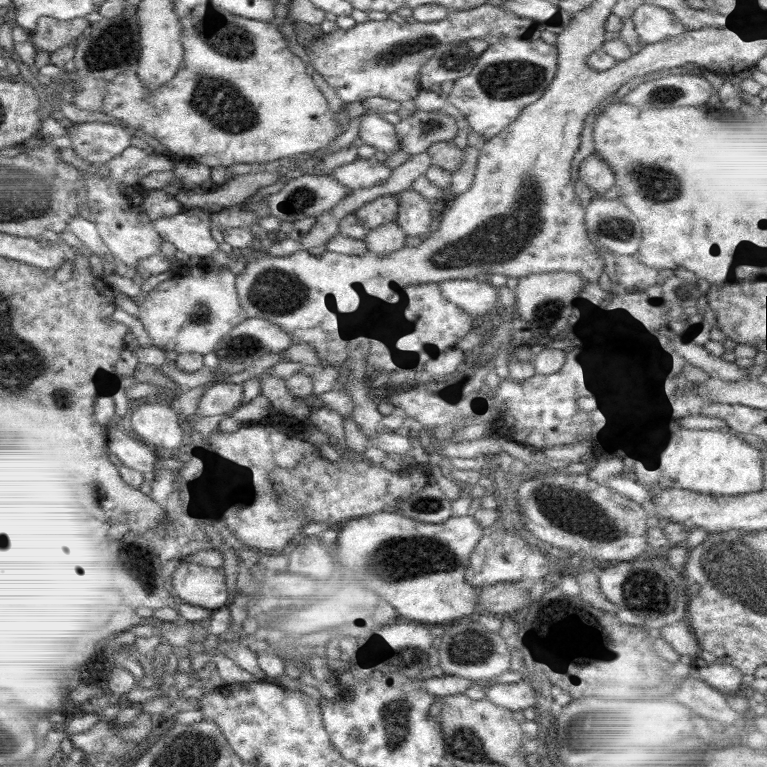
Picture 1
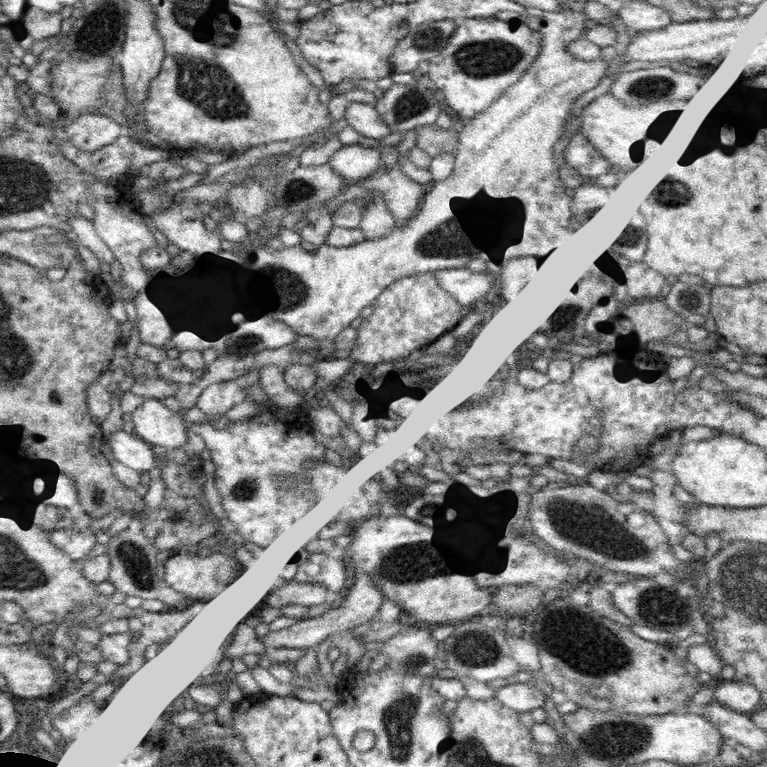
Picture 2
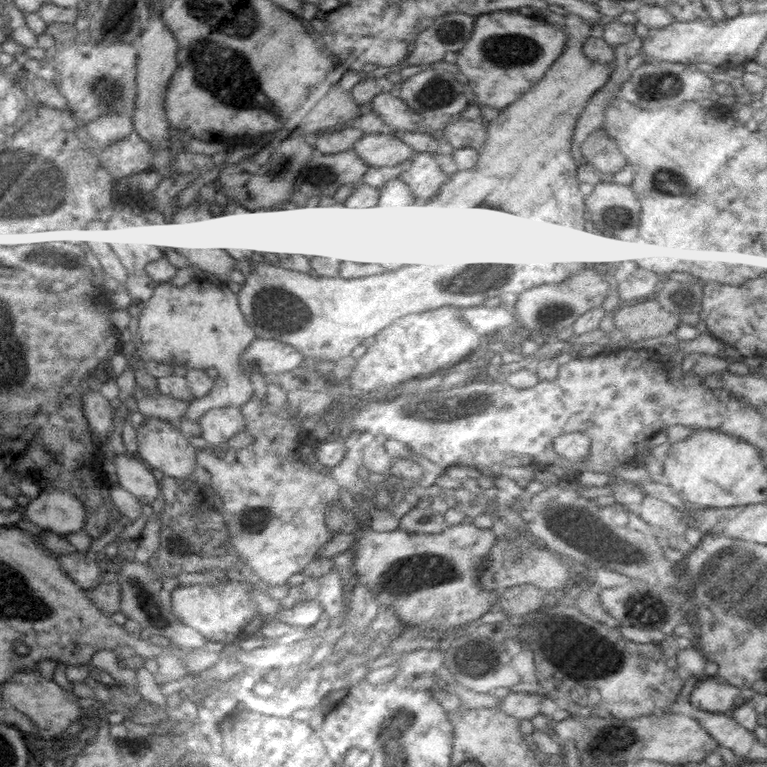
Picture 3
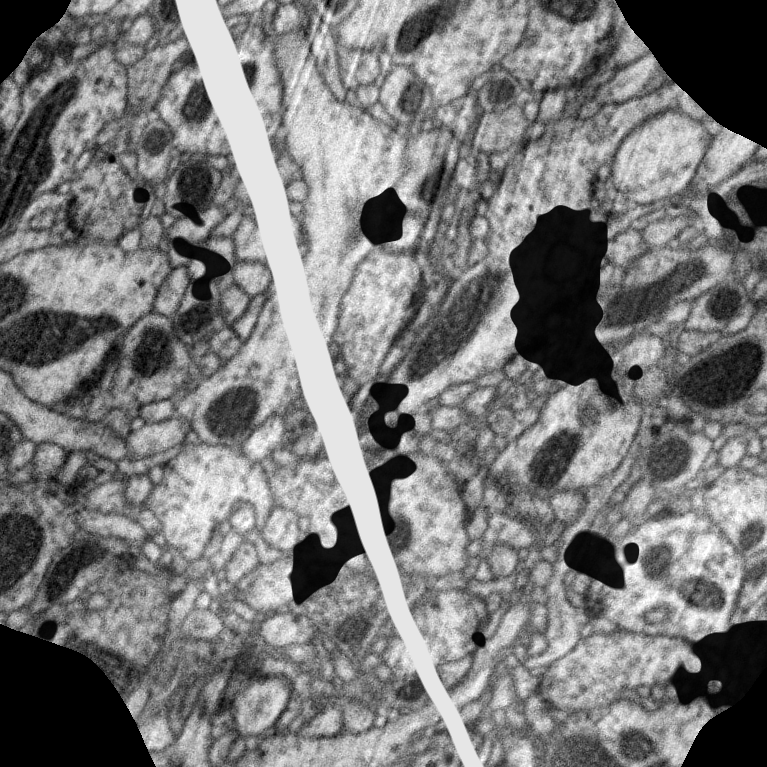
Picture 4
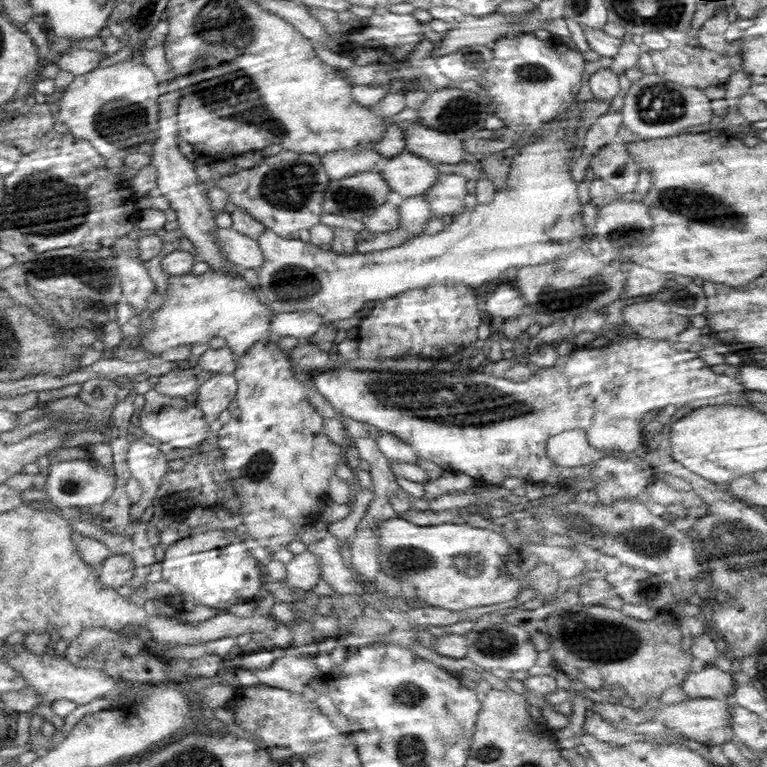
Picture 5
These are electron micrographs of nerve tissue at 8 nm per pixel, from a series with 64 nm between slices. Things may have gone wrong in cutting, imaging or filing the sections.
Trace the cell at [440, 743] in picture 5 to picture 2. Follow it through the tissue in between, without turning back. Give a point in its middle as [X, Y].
[411, 741]

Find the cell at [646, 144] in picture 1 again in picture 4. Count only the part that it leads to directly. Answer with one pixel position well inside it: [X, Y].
[432, 10]

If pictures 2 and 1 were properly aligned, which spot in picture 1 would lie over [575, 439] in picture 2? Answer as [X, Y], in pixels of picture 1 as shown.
[563, 429]

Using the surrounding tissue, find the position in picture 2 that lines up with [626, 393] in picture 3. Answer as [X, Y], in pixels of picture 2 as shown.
[637, 393]

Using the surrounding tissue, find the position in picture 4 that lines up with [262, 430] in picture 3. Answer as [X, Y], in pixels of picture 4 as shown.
[310, 496]

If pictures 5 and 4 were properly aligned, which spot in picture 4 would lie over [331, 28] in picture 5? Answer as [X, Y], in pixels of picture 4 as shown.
[60, 221]

